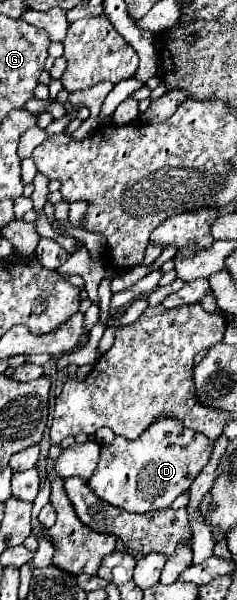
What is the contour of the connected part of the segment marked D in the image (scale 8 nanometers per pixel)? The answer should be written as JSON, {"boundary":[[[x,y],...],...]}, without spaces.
{"boundary":[[[163,418],[153,422],[137,440],[117,436],[111,444],[101,446],[99,464],[87,484],[101,500],[121,510],[163,510],[191,486],[193,478],[207,464],[211,450],[213,442],[209,438],[185,428],[173,418]]]}

